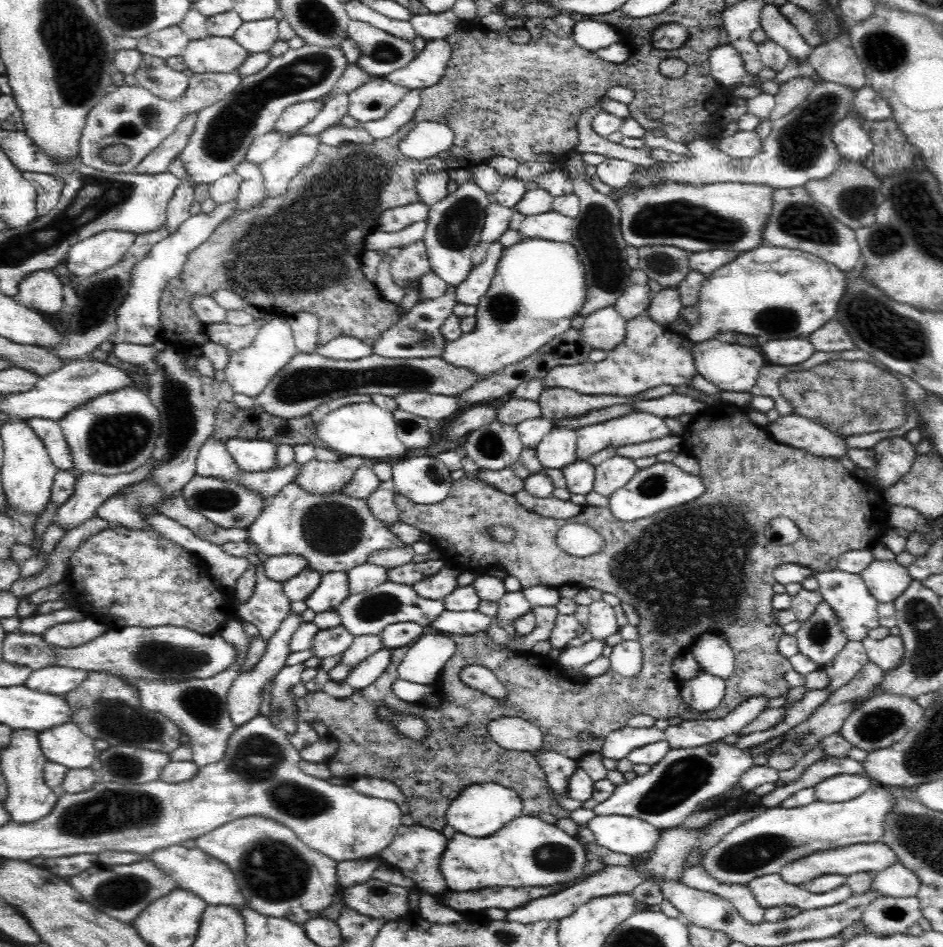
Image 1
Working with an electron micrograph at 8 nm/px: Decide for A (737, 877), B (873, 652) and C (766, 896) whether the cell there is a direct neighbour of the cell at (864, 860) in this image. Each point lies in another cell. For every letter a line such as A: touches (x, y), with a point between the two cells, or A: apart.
A: touches (825, 851)
B: apart
C: touches (787, 882)

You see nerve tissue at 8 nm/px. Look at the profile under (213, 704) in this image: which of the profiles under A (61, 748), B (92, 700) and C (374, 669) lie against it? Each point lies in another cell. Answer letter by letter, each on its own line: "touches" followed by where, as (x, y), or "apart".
A: apart
B: touches (144, 707)
C: apart

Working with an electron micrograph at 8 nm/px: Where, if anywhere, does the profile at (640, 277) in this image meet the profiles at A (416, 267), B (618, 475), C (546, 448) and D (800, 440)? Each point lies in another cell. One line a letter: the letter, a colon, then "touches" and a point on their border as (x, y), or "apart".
A: apart
B: apart
C: apart
D: apart

